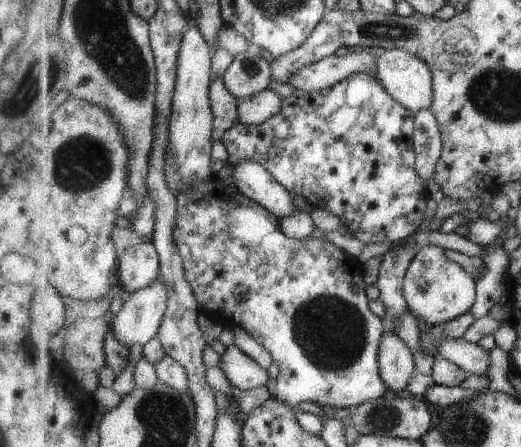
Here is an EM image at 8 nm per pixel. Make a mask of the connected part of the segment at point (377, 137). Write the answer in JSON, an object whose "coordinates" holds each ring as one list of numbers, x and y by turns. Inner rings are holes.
{"coordinates":[[367,73,351,74,343,82,339,82,333,88,326,88,323,92,307,92,303,89,296,89,292,96,283,98,281,112,267,122,258,125,244,125,242,127,233,127,225,132,221,140,228,152,227,162,230,166,237,166,241,162,255,160,269,170,269,172,279,181,287,190,290,190,295,196,303,196,308,200,313,208,323,208,336,214,346,225,353,230,354,237,365,244,371,242,392,242,396,243,403,238,420,232,421,224,425,222,425,210,427,210,428,190,419,174,417,167,418,155,414,149,416,114,401,106,391,94,387,93,383,84,375,76]]}

